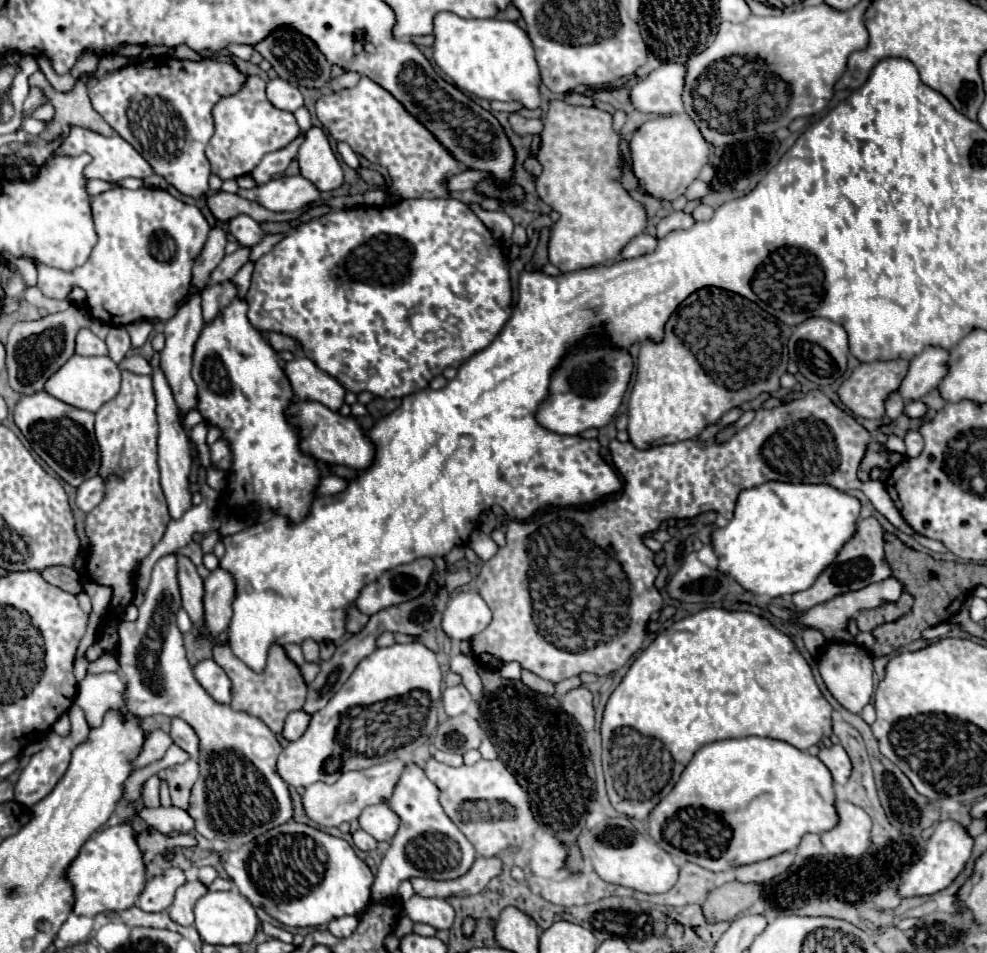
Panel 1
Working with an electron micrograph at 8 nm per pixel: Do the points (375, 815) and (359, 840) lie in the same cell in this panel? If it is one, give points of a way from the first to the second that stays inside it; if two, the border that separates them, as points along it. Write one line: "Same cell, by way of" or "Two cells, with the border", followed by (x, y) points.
Two cells, with the border (357, 828), (368, 832), (370, 836), (373, 836), (377, 840), (377, 843), (379, 845)

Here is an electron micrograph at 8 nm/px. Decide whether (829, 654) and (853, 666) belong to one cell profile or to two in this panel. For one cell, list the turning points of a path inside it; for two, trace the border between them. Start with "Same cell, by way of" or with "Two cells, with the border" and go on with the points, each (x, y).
Same cell, by way of (843, 659)

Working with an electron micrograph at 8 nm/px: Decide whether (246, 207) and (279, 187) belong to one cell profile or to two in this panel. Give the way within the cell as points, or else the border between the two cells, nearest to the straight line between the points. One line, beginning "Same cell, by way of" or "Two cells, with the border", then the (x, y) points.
Two cells, with the border (237, 193), (238, 196), (261, 204), (264, 208), (274, 212), (303, 210)

